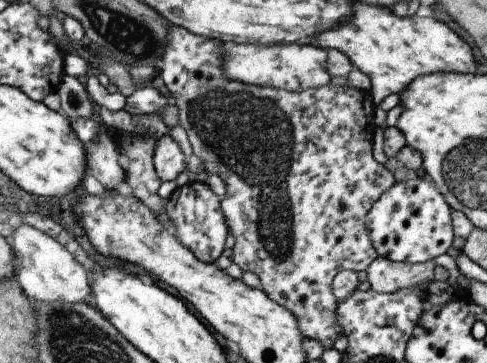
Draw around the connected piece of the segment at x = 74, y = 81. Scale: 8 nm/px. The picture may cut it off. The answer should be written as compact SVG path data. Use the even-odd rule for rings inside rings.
M62 74L62 80L57 86L57 93L60 96L61 108L59 113L66 118L93 118L95 103L86 87L76 77Z

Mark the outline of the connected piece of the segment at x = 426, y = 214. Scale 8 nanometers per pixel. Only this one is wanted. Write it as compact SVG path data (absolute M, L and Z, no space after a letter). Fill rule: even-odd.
M409 173L405 180L396 181L393 187L385 190L368 210L365 218L368 236L380 257L410 264L423 263L436 258L439 254L447 253L452 248L455 234L451 221L451 209L448 200L427 176L423 173Z

